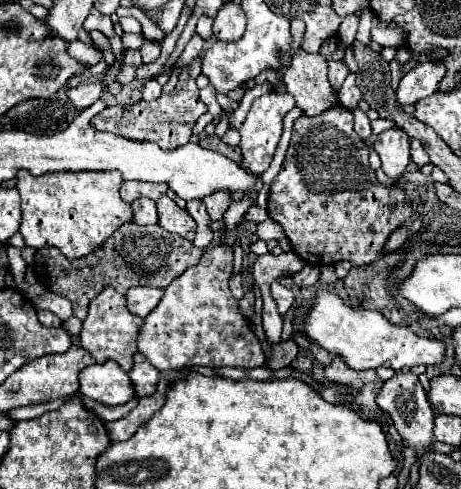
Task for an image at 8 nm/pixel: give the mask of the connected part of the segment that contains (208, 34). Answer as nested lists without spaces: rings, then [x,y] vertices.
[[[200,17],[200,19],[198,19],[198,25],[196,25],[196,33],[198,33],[204,41],[212,39],[212,19]]]

